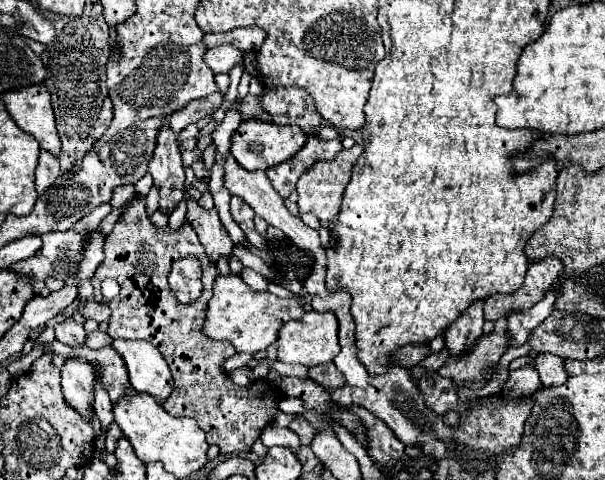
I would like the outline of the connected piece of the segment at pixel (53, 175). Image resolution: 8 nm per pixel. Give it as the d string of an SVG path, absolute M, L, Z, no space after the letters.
M42 150L40 152L40 164L36 168L36 190L38 190L38 194L54 184L54 180L58 178L58 170L60 170L58 158L52 152Z

